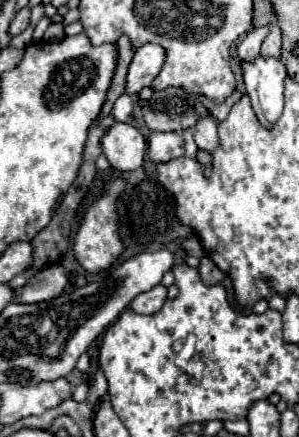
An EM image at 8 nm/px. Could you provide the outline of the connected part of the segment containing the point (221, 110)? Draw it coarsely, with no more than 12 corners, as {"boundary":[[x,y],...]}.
{"boundary":[[237,90],[223,104],[209,104],[211,114],[219,122],[227,118],[241,92]]}

